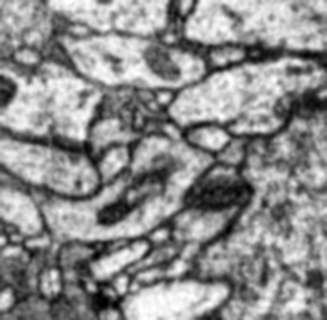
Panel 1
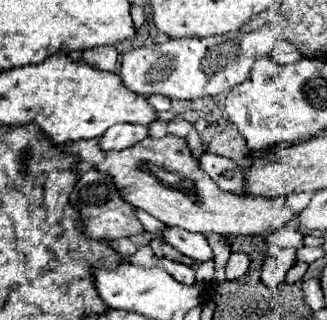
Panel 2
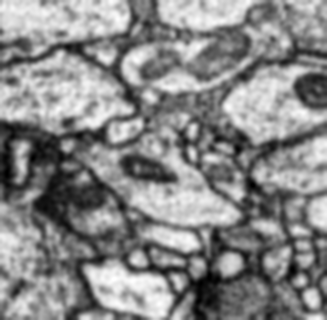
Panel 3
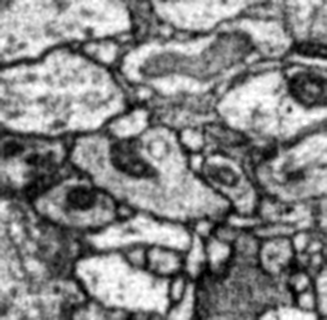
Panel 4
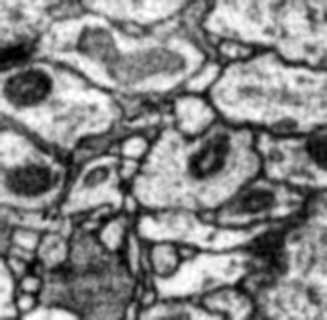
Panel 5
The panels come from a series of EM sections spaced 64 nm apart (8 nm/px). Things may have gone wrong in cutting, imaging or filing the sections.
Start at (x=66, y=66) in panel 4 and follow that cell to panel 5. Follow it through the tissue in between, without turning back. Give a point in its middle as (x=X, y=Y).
(x=266, y=91)

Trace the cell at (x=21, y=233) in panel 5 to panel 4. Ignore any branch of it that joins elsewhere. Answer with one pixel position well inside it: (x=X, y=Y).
(x=300, y=239)

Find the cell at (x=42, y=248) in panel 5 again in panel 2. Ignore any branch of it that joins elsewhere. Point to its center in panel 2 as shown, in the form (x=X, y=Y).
(x=273, y=272)

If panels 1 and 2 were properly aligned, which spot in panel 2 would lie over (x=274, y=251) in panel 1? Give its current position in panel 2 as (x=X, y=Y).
(x=52, y=255)

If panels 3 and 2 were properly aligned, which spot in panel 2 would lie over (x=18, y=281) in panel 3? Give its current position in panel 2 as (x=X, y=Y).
(x=14, y=287)

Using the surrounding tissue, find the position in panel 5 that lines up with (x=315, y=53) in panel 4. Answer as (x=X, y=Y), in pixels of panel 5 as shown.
(x=17, y=54)

